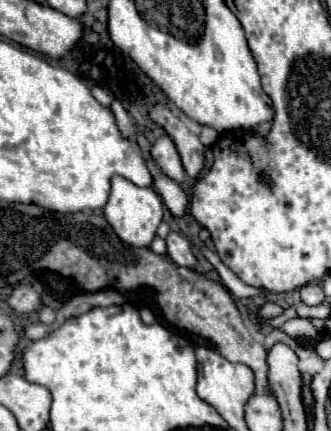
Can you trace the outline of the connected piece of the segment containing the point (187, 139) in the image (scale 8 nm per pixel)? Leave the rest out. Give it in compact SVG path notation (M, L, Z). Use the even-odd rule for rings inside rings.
M157 104L149 112L149 118L157 124L163 124L163 128L167 128L167 134L177 144L177 150L181 154L181 162L183 162L185 172L191 178L197 178L199 172L205 166L205 146L201 144L199 136L189 132L189 128L185 124L181 124L179 118L175 118L167 106Z

